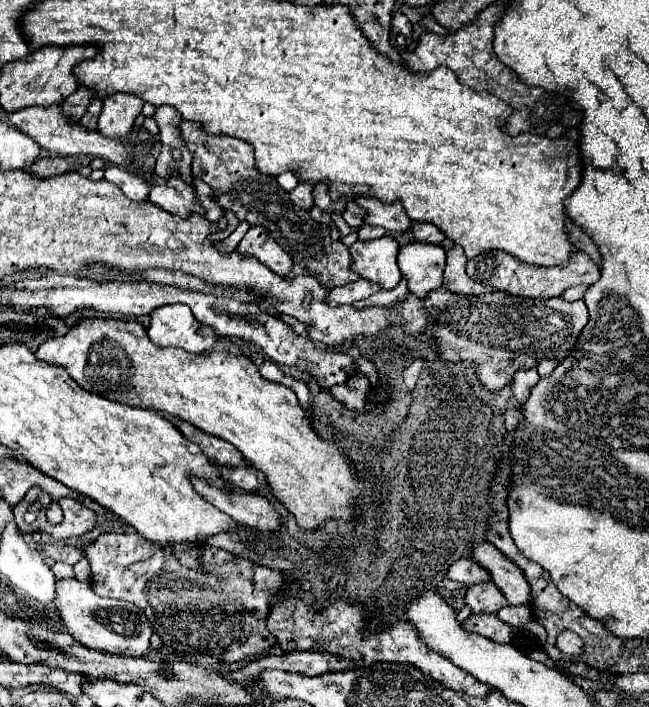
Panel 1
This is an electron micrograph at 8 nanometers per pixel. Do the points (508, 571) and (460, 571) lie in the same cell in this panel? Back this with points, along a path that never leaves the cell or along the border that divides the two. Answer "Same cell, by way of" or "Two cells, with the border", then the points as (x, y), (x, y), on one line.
Two cells, with the border (471, 557), (483, 569), (486, 569), (490, 573), (491, 581)

